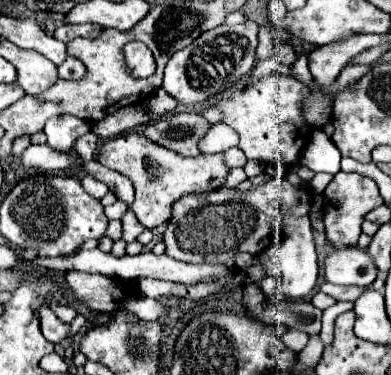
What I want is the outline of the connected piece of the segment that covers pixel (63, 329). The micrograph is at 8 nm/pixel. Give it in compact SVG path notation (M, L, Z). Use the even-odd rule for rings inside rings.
M42 306L40 308L40 330L44 332L44 338L52 344L58 344L62 340L66 340L66 334L68 334L68 324L60 322L56 318L56 314L48 308L48 306Z

